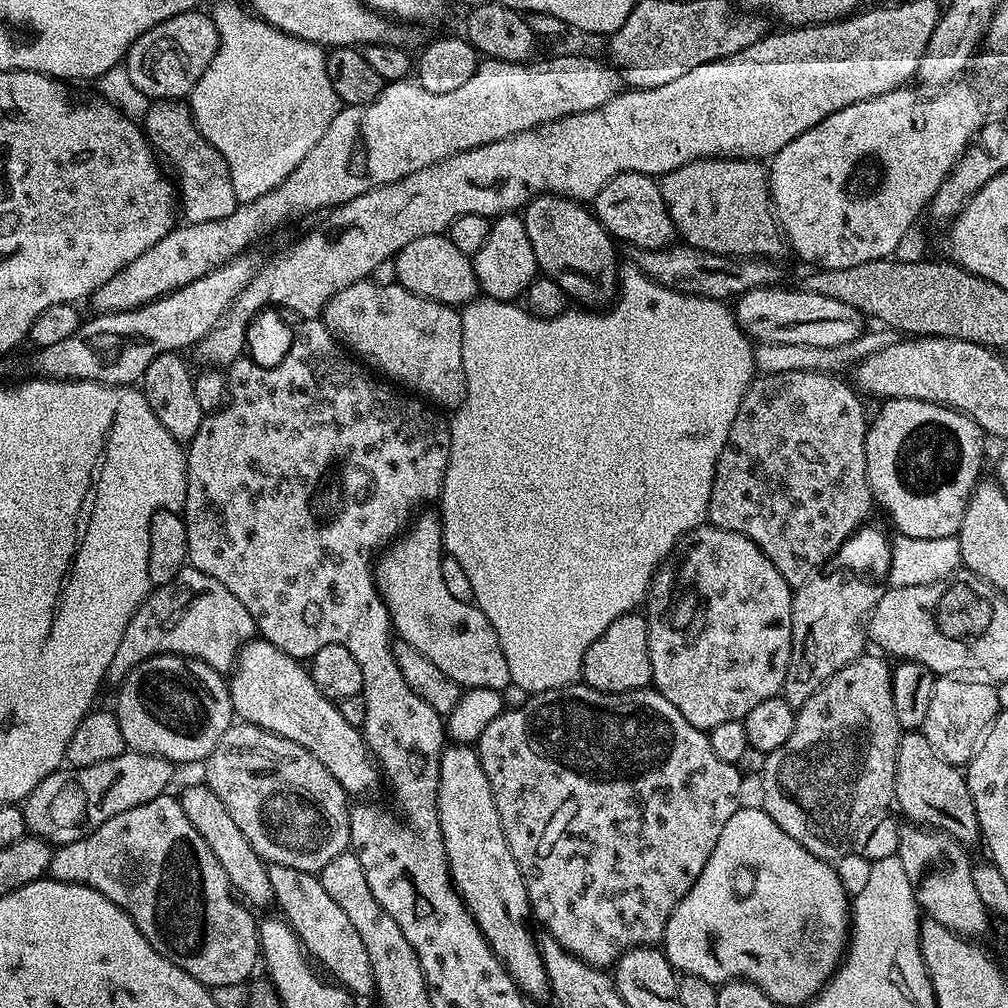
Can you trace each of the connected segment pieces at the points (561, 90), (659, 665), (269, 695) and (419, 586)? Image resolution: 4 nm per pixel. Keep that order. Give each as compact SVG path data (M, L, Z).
M552 56L549 60L539 60L511 64L505 60L484 58L477 63L474 74L470 74L466 83L455 90L449 90L447 94L430 94L430 90L426 90L418 82L394 80L385 83L384 89L374 102L341 107L340 111L334 114L334 122L326 126L326 134L322 134L322 138L314 142L314 150L310 150L310 154L306 154L306 158L302 158L302 162L294 166L291 174L277 188L262 194L262 198L251 200L249 204L237 203L234 214L224 220L198 224L184 222L173 228L170 234L166 234L166 238L162 238L162 242L154 242L154 246L146 250L146 254L138 254L138 258L134 258L130 266L122 266L122 270L118 270L114 278L102 282L102 286L92 292L91 311L96 314L129 312L146 306L190 282L198 282L198 278L218 270L237 256L245 255L251 244L258 243L275 228L280 228L299 216L331 210L350 202L350 198L358 198L378 186L398 182L459 152L474 150L502 138L510 138L514 134L537 128L540 124L549 124L558 118L566 118L570 114L594 110L610 102L610 98L622 91L621 73L603 59L595 60L592 56Z
M707 522L698 528L691 528L685 536L680 538L680 543L673 548L672 553L664 559L663 564L656 569L652 575L652 584L648 588L646 597L646 619L648 622L648 649L650 650L650 666L652 667L652 684L657 692L661 692L690 722L690 726L710 730L714 726L719 726L721 722L734 722L743 720L758 702L766 702L766 698L781 695L786 670L790 666L792 657L792 593L793 585L778 574L774 562L766 558L766 554L750 538L738 534L734 530L722 530Z
M253 638L245 644L236 657L228 692L232 696L232 711L243 723L265 728L310 750L310 754L314 754L314 758L318 758L318 762L338 778L349 797L367 797L364 796L367 792L379 786L377 761L368 751L363 731L350 726L350 722L342 718L339 707L327 700L318 686L314 686L311 671L301 661L278 650L278 646L270 641Z
M424 510L379 553L374 565L376 588L392 619L395 635L426 654L446 678L454 678L461 689L507 689L512 684L506 654L494 634L494 626L475 603L458 602L446 590L440 557L445 555L440 517Z

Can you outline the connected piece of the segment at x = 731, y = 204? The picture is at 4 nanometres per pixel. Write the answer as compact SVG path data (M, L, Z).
M713 158L711 160L695 160L673 172L667 172L659 181L660 193L668 207L672 225L676 228L679 239L691 248L701 248L714 254L735 256L737 258L776 258L780 251L785 251L786 241L781 233L776 213L772 211L772 193L768 190L769 169L758 160L740 160L737 158Z

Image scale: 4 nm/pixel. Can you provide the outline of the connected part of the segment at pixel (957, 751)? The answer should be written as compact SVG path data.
M944 674L937 679L934 686L930 711L926 714L922 731L926 742L934 746L934 750L942 759L957 766L964 766L980 747L984 733L1001 710L996 688L991 683L980 678L961 678L956 674Z

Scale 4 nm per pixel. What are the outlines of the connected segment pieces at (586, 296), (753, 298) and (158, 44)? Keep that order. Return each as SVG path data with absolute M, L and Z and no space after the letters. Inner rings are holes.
M545 194L523 205L522 215L526 234L530 234L530 246L534 246L537 269L543 275L556 280L569 298L580 303L577 305L604 306L615 301L618 295L617 245L591 207L578 200L567 200L565 196Z
M784 287L752 288L735 301L734 315L745 336L766 344L801 343L805 346L836 347L865 333L865 317L854 306L837 302L834 298L822 298L822 294L799 290L791 292Z
M204 10L183 12L174 18L166 18L158 26L146 30L146 34L139 36L130 46L127 56L124 57L123 67L128 67L128 80L144 96L152 96L153 101L180 100L187 97L194 90L198 78L206 74L210 62L214 62L214 54L218 54L220 35L211 15Z

